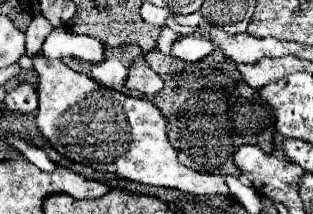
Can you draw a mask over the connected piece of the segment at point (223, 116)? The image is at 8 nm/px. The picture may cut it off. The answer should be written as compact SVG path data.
M154 50L146 56L146 62L162 78L164 88L158 94L146 96L168 118L168 138L178 150L178 158L184 166L196 172L210 174L234 174L240 170L234 166L234 152L238 146L228 146L228 138L220 138L228 130L228 98L224 98L224 66L208 66L208 56L200 62L180 62L178 58L164 56Z

